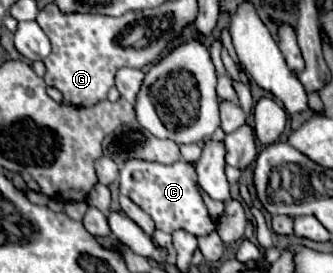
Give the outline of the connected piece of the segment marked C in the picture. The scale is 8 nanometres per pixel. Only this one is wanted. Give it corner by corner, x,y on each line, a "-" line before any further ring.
129,159
121,169
121,193
127,195
135,205
139,205
151,219
155,221
155,227
161,231
173,231
173,229
185,229
193,235
207,235
215,229
215,223
211,221
205,203
197,191
197,177
195,169
185,163
177,161
173,165
155,165
141,159

